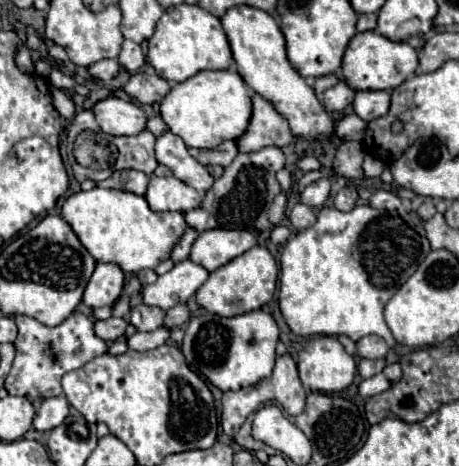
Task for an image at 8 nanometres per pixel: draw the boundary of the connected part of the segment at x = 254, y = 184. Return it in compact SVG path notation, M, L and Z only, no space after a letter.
M264 147L256 153L238 153L234 163L224 169L224 175L214 181L206 199L202 201L200 215L184 215L188 227L194 231L206 229L244 229L250 233L270 231L268 209L274 197L282 191L276 181L276 171L284 167L284 153L280 147Z

